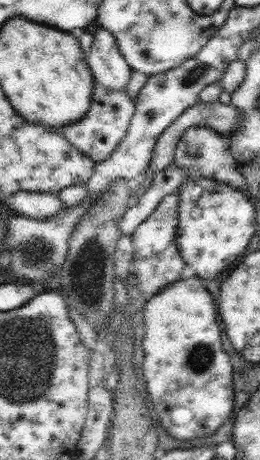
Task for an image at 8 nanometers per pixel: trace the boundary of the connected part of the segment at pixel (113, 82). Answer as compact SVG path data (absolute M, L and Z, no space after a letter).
M101 25L95 30L93 44L86 61L94 80L108 90L116 92L128 87L131 68L119 50L115 35Z

